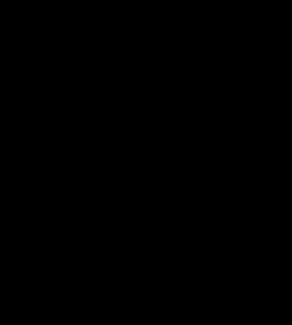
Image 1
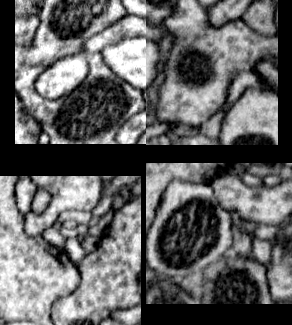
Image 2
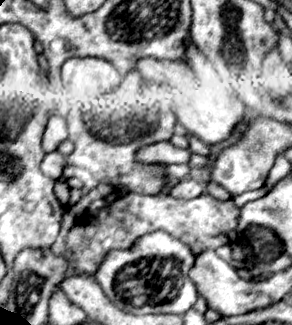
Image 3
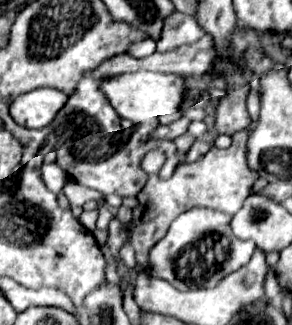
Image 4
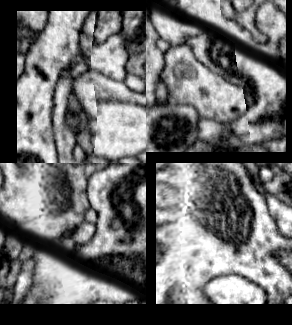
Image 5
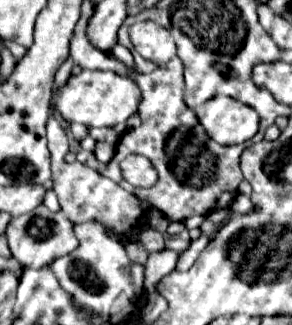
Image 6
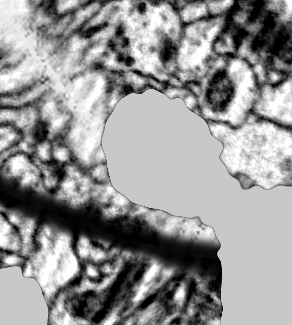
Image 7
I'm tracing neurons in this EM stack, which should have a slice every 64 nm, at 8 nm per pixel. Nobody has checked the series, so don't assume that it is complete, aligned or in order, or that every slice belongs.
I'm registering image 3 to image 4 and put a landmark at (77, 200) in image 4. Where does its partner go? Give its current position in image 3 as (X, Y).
(65, 172)

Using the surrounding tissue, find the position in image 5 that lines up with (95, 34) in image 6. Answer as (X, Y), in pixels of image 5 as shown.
(102, 66)

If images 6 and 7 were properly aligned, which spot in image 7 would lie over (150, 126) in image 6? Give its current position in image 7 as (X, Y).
(106, 197)

